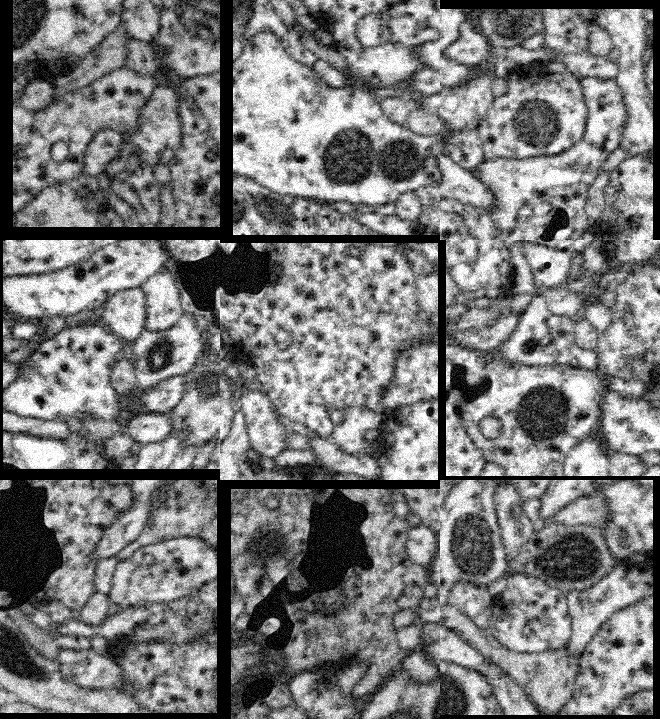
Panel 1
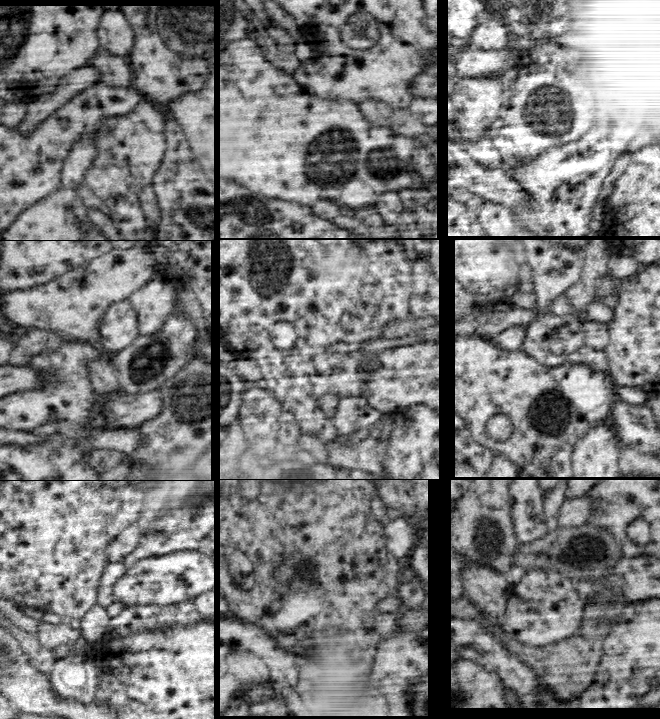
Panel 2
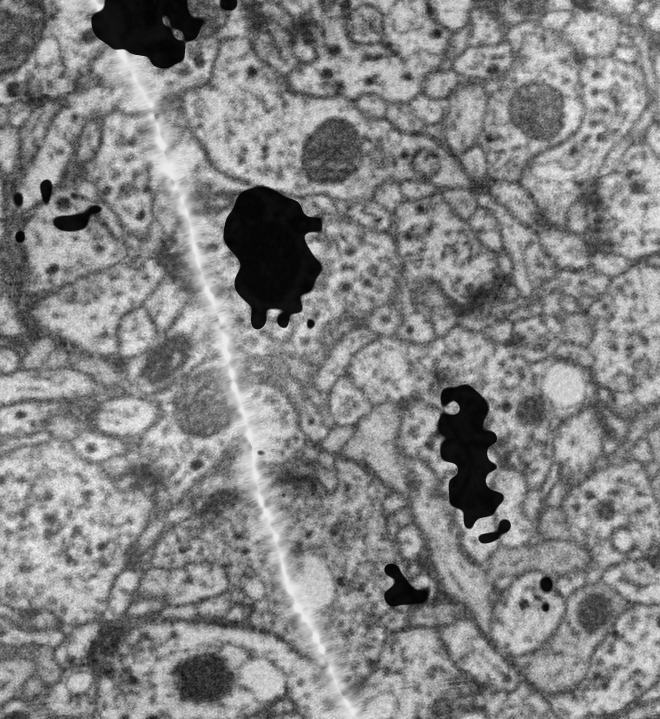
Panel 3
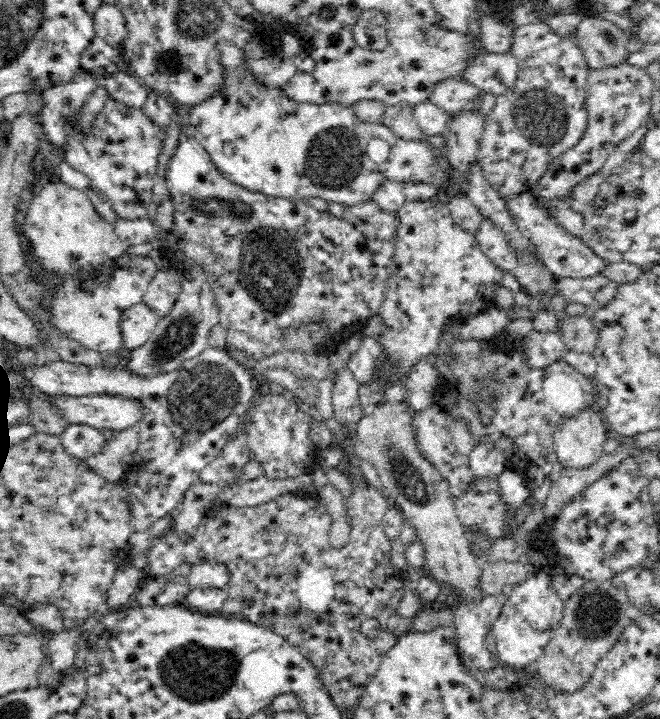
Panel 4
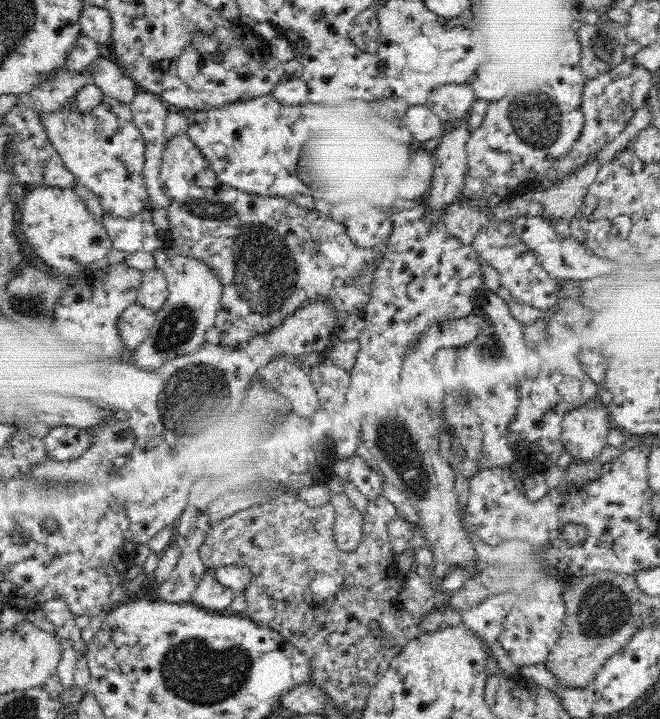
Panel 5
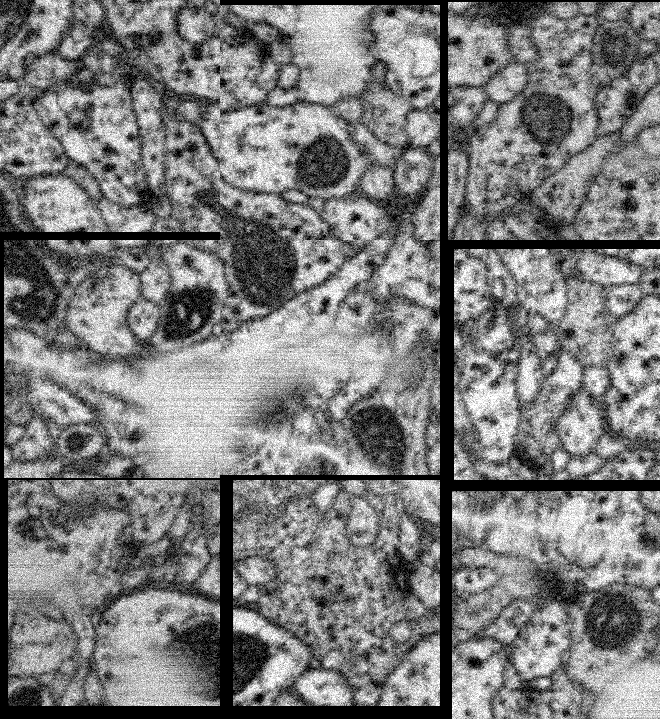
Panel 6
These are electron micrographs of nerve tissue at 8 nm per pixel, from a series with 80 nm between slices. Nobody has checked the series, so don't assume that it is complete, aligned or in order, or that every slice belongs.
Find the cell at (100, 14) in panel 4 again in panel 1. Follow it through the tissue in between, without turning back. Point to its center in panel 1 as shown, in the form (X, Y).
(139, 17)

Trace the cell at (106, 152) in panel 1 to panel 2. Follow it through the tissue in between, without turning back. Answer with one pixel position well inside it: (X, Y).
(80, 159)

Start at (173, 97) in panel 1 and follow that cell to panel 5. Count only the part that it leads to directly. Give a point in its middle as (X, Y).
(104, 150)

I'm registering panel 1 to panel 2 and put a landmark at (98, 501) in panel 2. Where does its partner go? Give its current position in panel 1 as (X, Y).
(100, 494)

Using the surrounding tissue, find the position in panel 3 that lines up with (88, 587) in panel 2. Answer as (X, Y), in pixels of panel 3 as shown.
(97, 593)

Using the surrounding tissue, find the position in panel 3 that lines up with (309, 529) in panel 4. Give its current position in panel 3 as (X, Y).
(306, 523)

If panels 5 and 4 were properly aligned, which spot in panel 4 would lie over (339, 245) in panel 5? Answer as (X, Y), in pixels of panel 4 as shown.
(347, 243)

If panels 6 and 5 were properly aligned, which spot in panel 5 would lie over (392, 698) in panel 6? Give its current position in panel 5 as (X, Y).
(380, 708)

